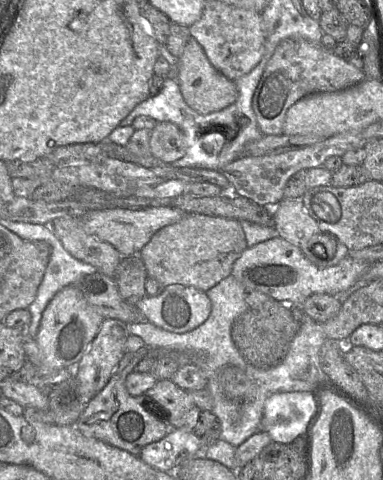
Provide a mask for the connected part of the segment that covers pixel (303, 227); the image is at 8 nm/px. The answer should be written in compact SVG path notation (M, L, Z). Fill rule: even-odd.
M283 198L272 208L273 226L278 236L299 248L306 258L318 267L326 268L336 265L349 255L350 250L332 233L320 229L317 222L308 214L302 199ZM325 234L331 244L336 244L332 259L320 259L309 247L309 241L316 235Z

